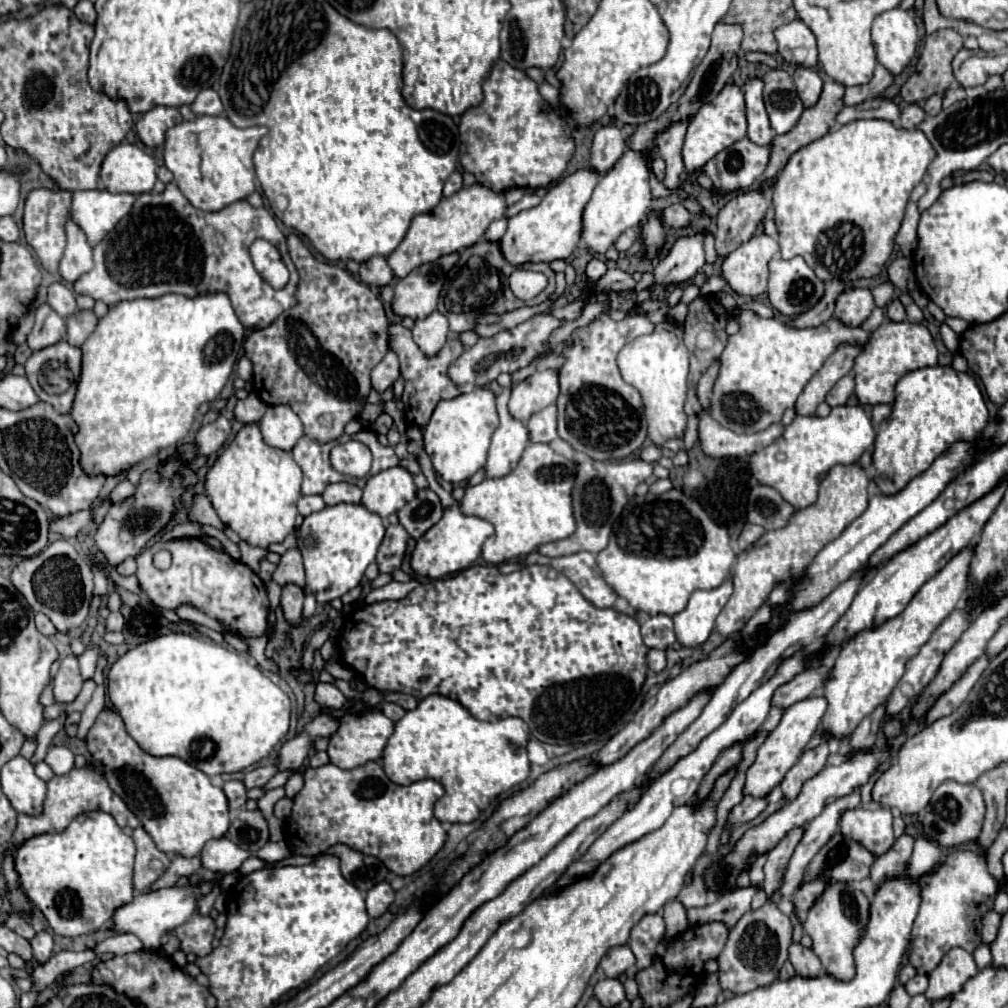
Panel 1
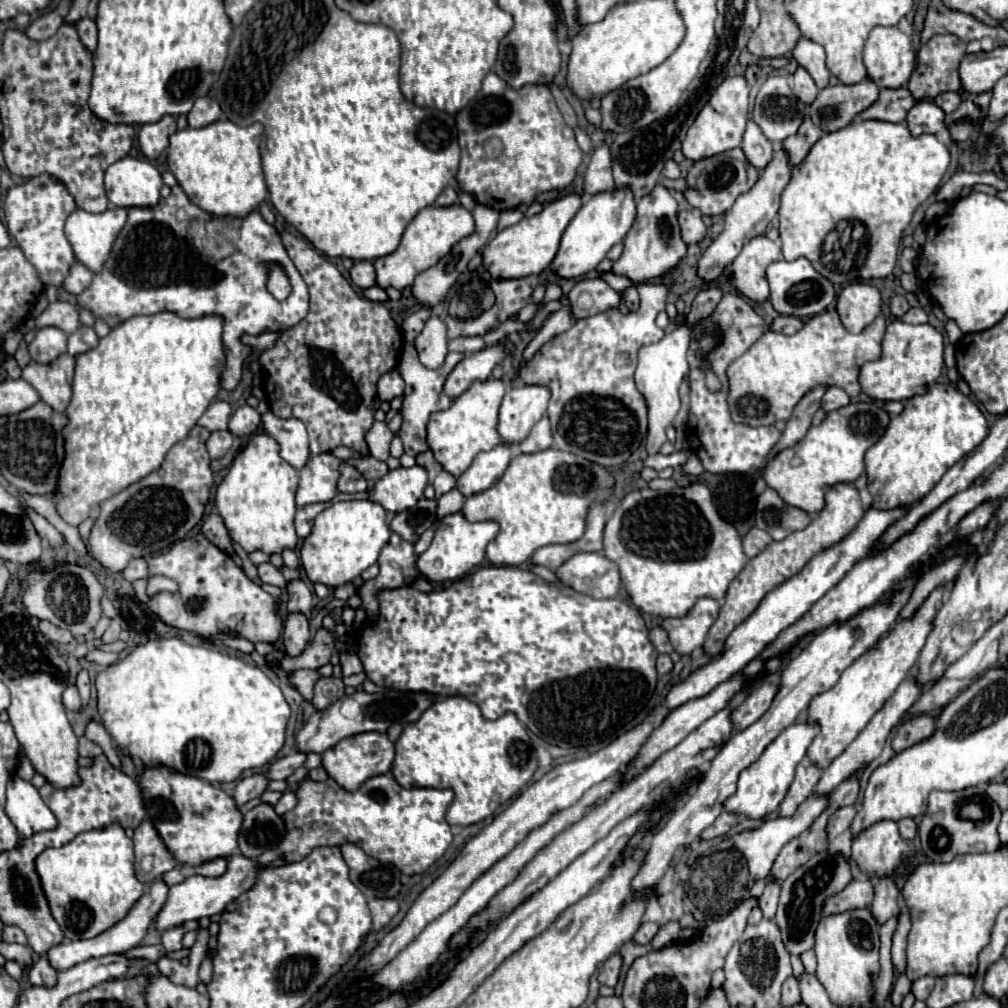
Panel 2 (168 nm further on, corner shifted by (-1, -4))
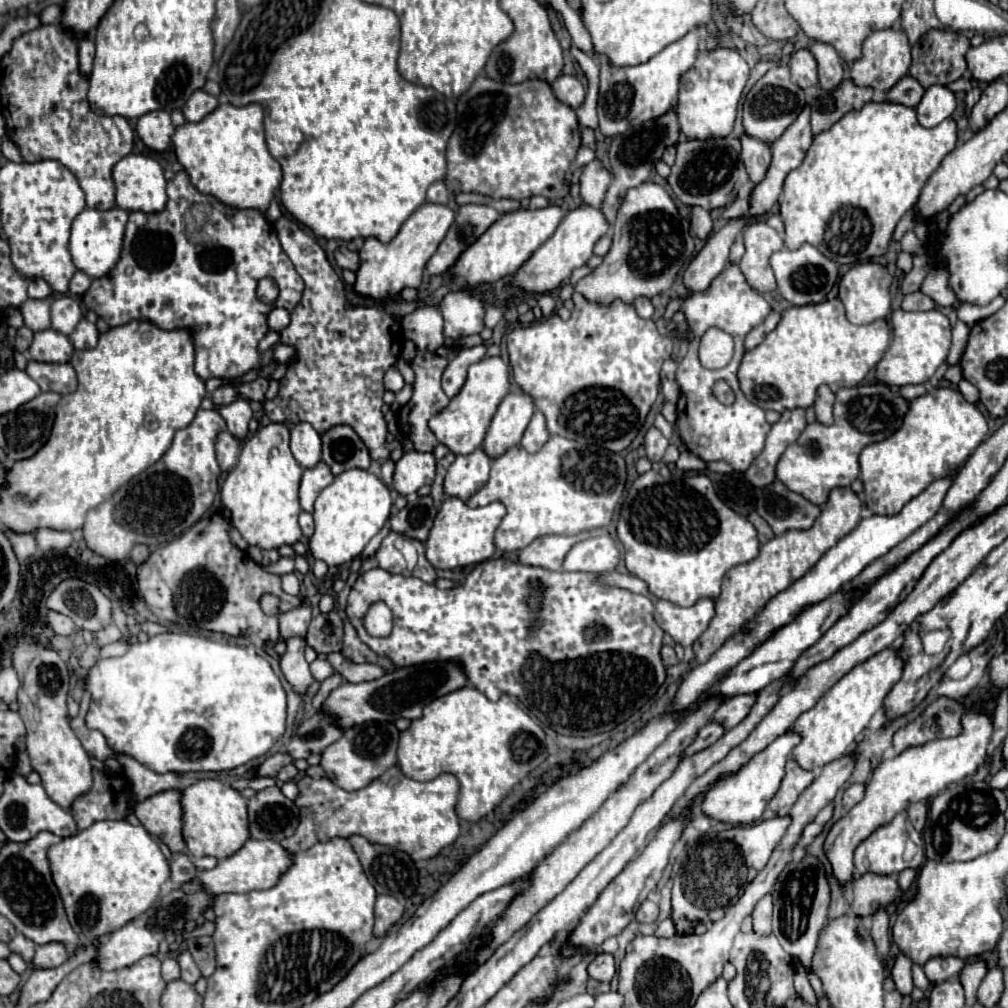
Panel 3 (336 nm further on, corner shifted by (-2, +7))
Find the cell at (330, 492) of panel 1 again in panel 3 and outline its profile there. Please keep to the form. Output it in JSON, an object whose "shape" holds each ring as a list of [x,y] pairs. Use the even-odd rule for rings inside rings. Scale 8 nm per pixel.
{"shape":[[[336,426],[322,436],[322,460],[334,476],[352,468],[366,470],[370,466],[368,448],[348,426]]]}

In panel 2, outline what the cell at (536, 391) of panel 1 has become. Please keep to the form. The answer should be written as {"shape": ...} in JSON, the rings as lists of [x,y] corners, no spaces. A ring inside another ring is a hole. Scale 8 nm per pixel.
{"shape":[[[517,385],[503,397],[499,407],[497,433],[503,443],[521,443],[531,427],[545,415],[551,393],[539,385]]]}

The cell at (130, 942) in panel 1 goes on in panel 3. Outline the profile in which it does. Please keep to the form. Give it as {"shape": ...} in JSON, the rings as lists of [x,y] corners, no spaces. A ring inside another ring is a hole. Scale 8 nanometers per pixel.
{"shape":[[[170,956],[162,960],[162,978],[164,978],[166,982],[180,978],[180,968],[178,968],[178,962],[176,962],[174,958],[170,958]]]}

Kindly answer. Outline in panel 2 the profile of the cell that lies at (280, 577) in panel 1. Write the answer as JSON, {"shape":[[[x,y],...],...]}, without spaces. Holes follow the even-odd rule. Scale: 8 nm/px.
{"shape":[[[295,579],[295,581],[289,581],[287,593],[289,593],[287,611],[289,613],[301,613],[301,615],[305,615],[309,619],[311,617],[311,609],[313,609],[311,589],[301,579]]]}

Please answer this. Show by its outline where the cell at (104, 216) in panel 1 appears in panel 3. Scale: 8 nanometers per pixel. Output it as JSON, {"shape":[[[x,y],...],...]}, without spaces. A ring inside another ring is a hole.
{"shape":[[[86,208],[84,212],[80,212],[80,216],[72,220],[72,236],[70,236],[70,254],[76,268],[80,268],[92,278],[100,278],[108,274],[120,256],[126,220],[128,220],[128,212],[122,208],[112,208],[108,212]]]}

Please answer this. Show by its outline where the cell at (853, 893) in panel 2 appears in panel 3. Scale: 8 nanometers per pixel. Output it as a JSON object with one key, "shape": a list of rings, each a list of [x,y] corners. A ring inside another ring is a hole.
{"shape":[[[868,872],[856,878],[856,898],[850,904],[850,908],[858,916],[870,916],[876,910],[888,906],[890,902],[896,902],[898,898],[900,892],[896,878]]]}

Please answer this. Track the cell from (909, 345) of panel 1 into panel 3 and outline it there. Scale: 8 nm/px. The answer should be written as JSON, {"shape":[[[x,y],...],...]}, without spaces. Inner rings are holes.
{"shape":[[[938,310],[928,312],[892,312],[892,330],[894,342],[890,344],[884,358],[876,364],[876,378],[888,386],[906,386],[906,384],[924,384],[928,382],[938,366],[946,360],[950,350],[950,322]]]}

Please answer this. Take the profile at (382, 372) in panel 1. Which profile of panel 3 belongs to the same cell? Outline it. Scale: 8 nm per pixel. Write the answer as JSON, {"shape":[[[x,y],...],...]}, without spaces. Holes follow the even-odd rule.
{"shape":[[[392,366],[392,368],[384,374],[384,388],[386,388],[386,390],[392,390],[392,392],[398,392],[398,390],[402,390],[402,386],[404,386],[402,374],[398,372],[396,366]]]}

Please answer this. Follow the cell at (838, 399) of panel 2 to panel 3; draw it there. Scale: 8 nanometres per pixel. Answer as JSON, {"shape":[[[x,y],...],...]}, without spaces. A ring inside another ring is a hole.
{"shape":[[[822,384],[816,392],[816,402],[814,402],[816,418],[820,424],[832,424],[832,404],[834,404],[834,392],[826,384]]]}

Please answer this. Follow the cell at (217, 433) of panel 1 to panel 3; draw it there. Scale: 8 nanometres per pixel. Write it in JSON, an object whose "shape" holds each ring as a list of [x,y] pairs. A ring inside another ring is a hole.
{"shape":[[[220,432],[218,440],[216,440],[216,458],[222,470],[232,470],[238,458],[238,448],[240,442],[230,434],[230,432]]]}

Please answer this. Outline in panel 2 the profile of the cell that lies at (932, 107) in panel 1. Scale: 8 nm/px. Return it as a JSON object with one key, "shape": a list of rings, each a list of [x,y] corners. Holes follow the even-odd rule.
{"shape":[[[943,93],[943,95],[937,95],[937,97],[935,97],[935,103],[937,103],[945,113],[951,113],[951,111],[955,111],[955,109],[961,105],[961,95],[959,95],[959,93]]]}

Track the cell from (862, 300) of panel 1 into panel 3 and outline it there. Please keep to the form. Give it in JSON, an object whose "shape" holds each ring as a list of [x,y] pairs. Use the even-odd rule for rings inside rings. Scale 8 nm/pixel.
{"shape":[[[868,262],[852,266],[838,284],[838,296],[846,308],[846,318],[852,324],[870,324],[878,318],[886,318],[890,312],[890,284],[892,276],[880,264]]]}

